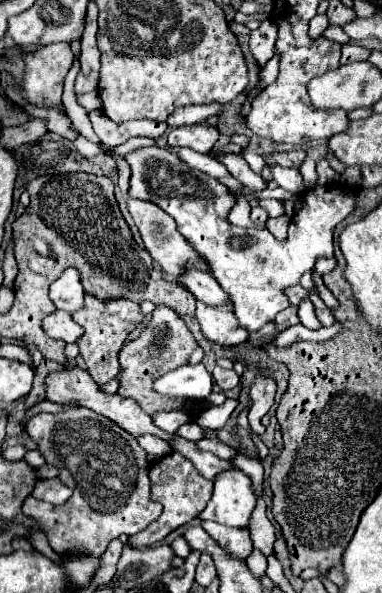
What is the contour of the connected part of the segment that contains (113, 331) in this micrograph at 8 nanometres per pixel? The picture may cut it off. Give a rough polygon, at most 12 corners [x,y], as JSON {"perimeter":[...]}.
{"perimeter":[[86,294],[72,314],[98,386],[120,372],[118,352],[144,314],[132,300]]}

